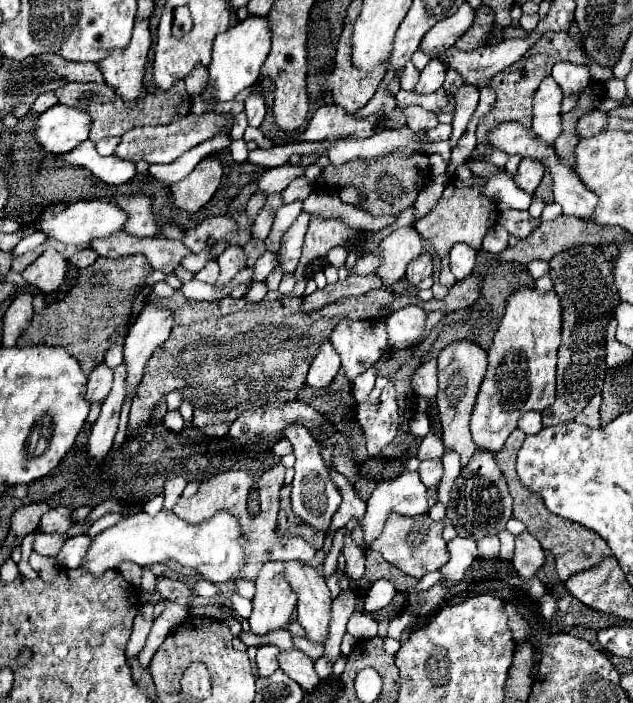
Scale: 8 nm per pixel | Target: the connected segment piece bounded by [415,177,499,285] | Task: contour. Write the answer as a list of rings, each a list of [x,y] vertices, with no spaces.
[[[451,177],[449,185],[445,187],[445,191],[443,191],[439,203],[433,207],[433,211],[415,223],[415,229],[421,235],[421,239],[431,241],[431,245],[435,245],[435,251],[441,255],[441,269],[439,269],[439,283],[441,285],[451,285],[451,281],[457,281],[449,269],[451,247],[461,241],[471,247],[481,247],[481,241],[491,227],[491,211],[493,211],[493,225],[495,225],[499,211],[497,211],[495,203],[483,195],[481,181],[477,185],[465,185],[461,179]]]

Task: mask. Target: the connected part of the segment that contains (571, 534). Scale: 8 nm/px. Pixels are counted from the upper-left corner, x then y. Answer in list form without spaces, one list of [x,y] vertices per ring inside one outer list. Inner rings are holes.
[[[521,429],[513,431],[509,435],[505,447],[499,451],[499,455],[495,455],[495,459],[497,459],[497,465],[505,473],[507,483],[509,483],[509,491],[511,491],[511,497],[513,497],[513,517],[523,521],[527,525],[527,531],[541,543],[541,547],[555,555],[559,579],[567,581],[571,575],[575,575],[579,571],[587,571],[591,567],[597,567],[597,563],[601,563],[605,557],[613,557],[613,555],[611,555],[611,549],[607,547],[607,543],[595,531],[591,531],[591,529],[587,529],[583,525],[577,525],[577,523],[573,523],[569,519],[551,515],[543,507],[543,499],[539,499],[539,495],[531,495],[531,491],[527,491],[527,487],[523,487],[519,483],[519,475],[515,471],[515,459],[517,459],[517,451],[523,445],[525,437],[527,435]]]

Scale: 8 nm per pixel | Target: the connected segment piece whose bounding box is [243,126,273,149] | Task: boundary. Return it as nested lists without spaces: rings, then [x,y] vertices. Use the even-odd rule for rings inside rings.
[[[248,126],[245,130],[243,139],[246,142],[255,141],[258,143],[258,146],[263,147],[263,149],[271,149],[271,147],[273,147],[273,141],[267,139],[259,128]]]

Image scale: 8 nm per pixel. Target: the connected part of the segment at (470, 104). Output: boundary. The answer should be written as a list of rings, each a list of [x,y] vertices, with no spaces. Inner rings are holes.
[[[464,84],[454,95],[456,109],[452,122],[451,148],[454,148],[458,140],[466,131],[467,125],[477,108],[479,102],[479,90],[473,85]]]

